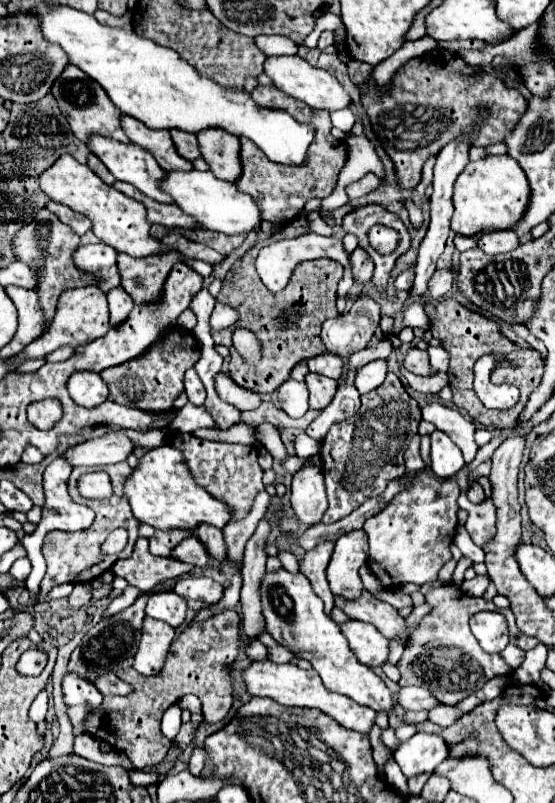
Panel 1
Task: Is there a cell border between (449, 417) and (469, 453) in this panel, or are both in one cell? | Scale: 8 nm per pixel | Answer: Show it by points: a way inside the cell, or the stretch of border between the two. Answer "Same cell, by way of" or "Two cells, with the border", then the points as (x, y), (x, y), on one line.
Same cell, by way of (464, 433)

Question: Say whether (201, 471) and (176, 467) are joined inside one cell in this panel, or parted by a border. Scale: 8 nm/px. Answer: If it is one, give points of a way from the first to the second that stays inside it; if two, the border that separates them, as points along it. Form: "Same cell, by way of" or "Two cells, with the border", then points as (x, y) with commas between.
Two cells, with the border (167, 443), (182, 453), (188, 465), (188, 470), (196, 484), (204, 487), (208, 494), (211, 494), (216, 500), (224, 504)

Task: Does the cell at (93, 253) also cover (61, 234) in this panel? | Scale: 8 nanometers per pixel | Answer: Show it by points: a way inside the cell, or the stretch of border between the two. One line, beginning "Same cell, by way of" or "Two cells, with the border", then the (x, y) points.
Two cells, with the border (80, 245), (76, 252), (73, 253), (73, 263), (81, 271), (86, 271), (89, 274), (96, 275), (97, 279), (101, 279), (99, 285)

